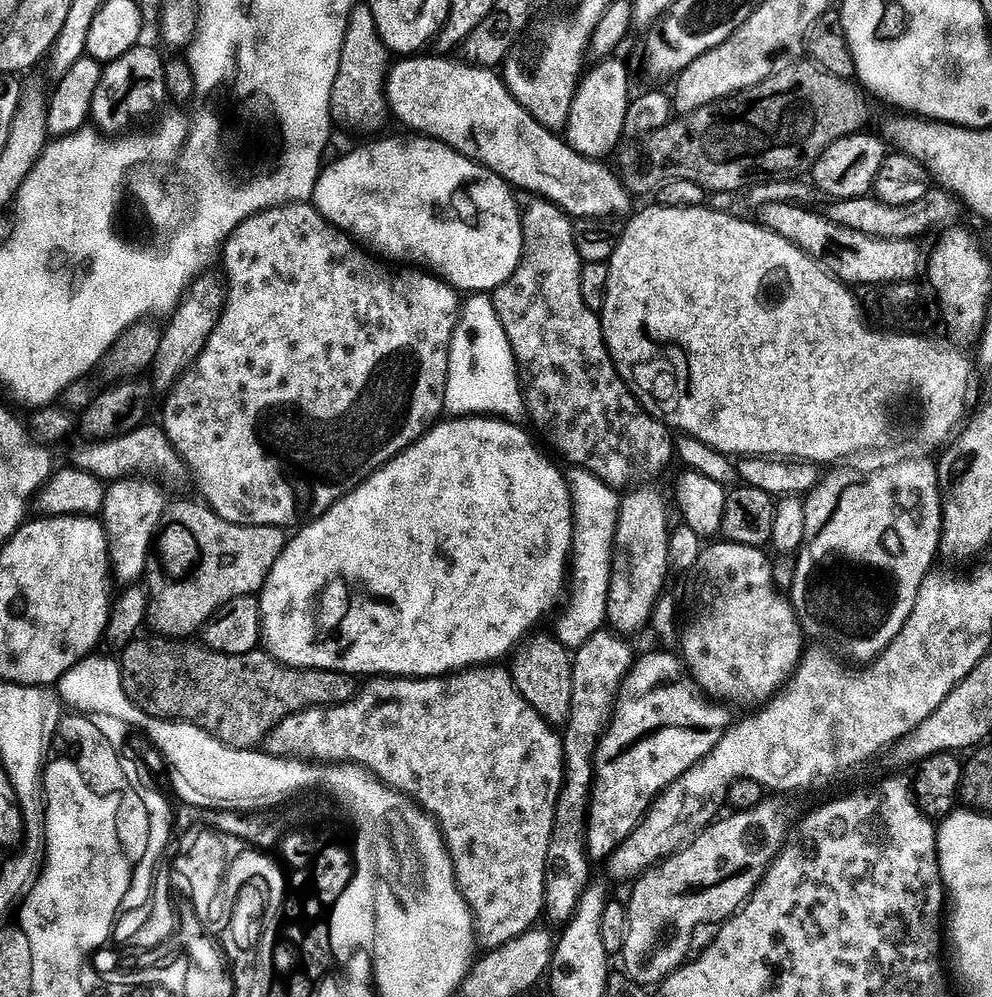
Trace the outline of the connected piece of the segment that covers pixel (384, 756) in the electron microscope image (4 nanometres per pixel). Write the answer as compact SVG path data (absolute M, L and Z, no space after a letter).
M473 666L446 676L422 676L401 678L398 676L378 676L367 681L368 684L357 691L355 698L345 704L331 708L309 708L286 718L269 734L266 752L272 756L311 758L316 762L343 762L361 764L380 780L399 792L411 797L420 807L433 817L443 832L452 855L452 865L456 871L456 882L464 901L471 908L478 933L478 940L485 949L500 948L506 942L518 938L529 931L545 915L544 888L547 878L547 851L550 848L552 831L555 828L556 804L565 782L564 741L561 733L522 698L512 680L512 673L504 666Z

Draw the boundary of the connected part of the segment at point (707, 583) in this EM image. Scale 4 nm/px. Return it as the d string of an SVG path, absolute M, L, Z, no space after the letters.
M718 542L709 543L709 548L707 545L701 551L696 564L690 569L688 625L684 628L684 637L679 637L679 651L693 681L709 697L720 702L729 700L732 704L763 706L793 679L805 651L806 636L801 631L791 599L776 587L773 561L768 558L767 551L745 544L714 543Z

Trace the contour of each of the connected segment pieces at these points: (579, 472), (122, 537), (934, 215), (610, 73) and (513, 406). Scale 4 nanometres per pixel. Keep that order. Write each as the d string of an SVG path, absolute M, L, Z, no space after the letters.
M571 467L565 473L572 502L572 557L570 560L570 607L554 634L561 645L577 650L607 625L613 544L617 534L621 497L596 475L584 468Z
M144 478L117 480L107 485L104 494L102 523L108 536L108 554L115 579L117 576L124 586L132 586L139 581L136 579L143 574L144 567L148 564L148 555L153 555L154 541L165 519L164 496L154 485L147 482L149 481Z
M939 186L928 189L926 198L918 202L910 202L910 206L886 206L886 202L876 199L869 194L862 198L850 198L829 203L826 215L838 226L846 230L858 230L858 234L866 234L870 238L883 240L914 240L919 241L920 236L932 232L935 228L947 230L957 223L962 213L962 205L950 192Z
M609 58L597 63L594 70L589 69L581 81L580 89L576 93L576 98L571 106L570 118L564 127L564 136L568 144L575 152L582 153L592 159L603 159L604 155L610 153L623 139L626 122L626 110L632 103L632 93L630 94L630 76L624 63Z
M469 295L456 322L456 333L452 335L452 349L448 355L444 410L456 418L491 416L509 422L519 421L519 416L525 415L524 389L516 356L506 338L506 330L502 330L491 295Z

